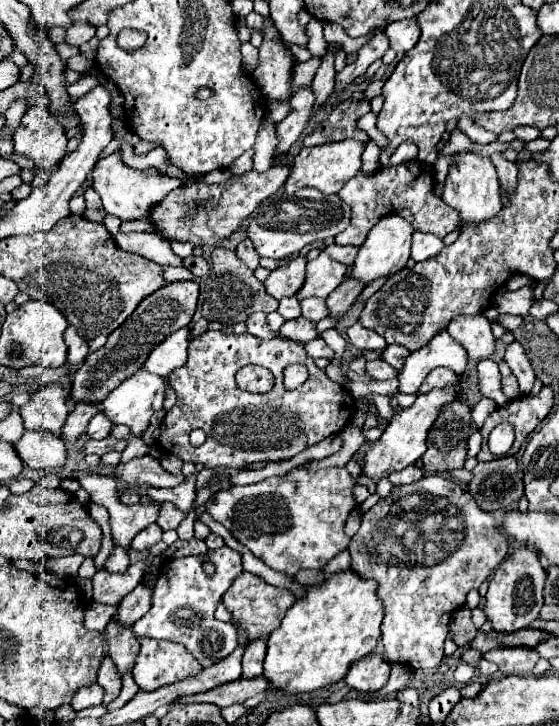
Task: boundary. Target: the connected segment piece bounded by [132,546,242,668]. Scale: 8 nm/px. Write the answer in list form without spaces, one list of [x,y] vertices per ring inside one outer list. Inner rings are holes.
[[[224,546],[218,550],[208,550],[204,556],[186,556],[180,560],[166,560],[162,566],[162,574],[154,586],[152,606],[150,610],[134,622],[134,634],[138,638],[148,636],[156,640],[172,640],[186,646],[186,650],[204,666],[212,666],[226,658],[236,646],[238,636],[234,624],[218,622],[214,618],[214,610],[220,604],[222,594],[230,588],[234,578],[242,572],[240,554],[232,548]],[[204,562],[212,562],[216,572],[208,576],[202,568]]]

